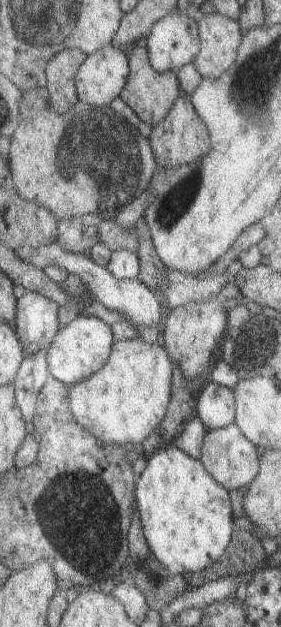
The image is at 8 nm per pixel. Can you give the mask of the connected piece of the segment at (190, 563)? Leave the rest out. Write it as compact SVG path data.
M176 445L149 461L138 481L138 511L145 522L145 533L155 555L174 573L200 572L226 556L235 535L236 511L232 492L219 483L207 465Z

